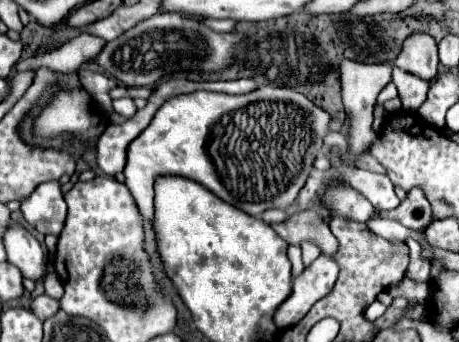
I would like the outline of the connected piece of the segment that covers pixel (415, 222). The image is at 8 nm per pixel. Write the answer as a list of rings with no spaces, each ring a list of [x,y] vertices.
[[[412,188],[406,194],[406,198],[398,204],[398,208],[390,212],[376,210],[376,218],[394,218],[412,230],[422,230],[430,224],[432,212],[430,212],[430,202],[426,200],[422,188]]]

